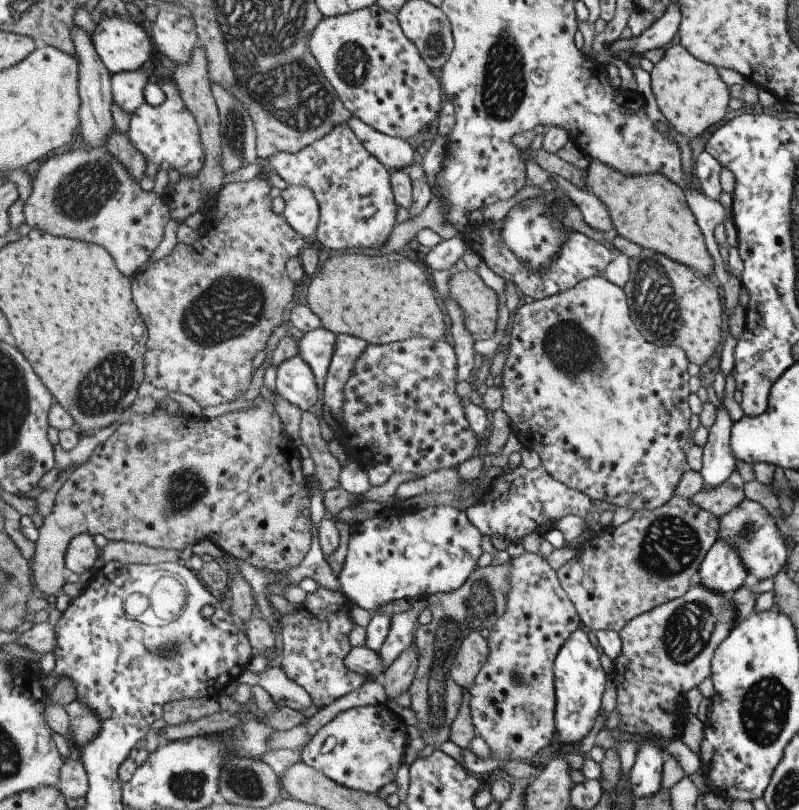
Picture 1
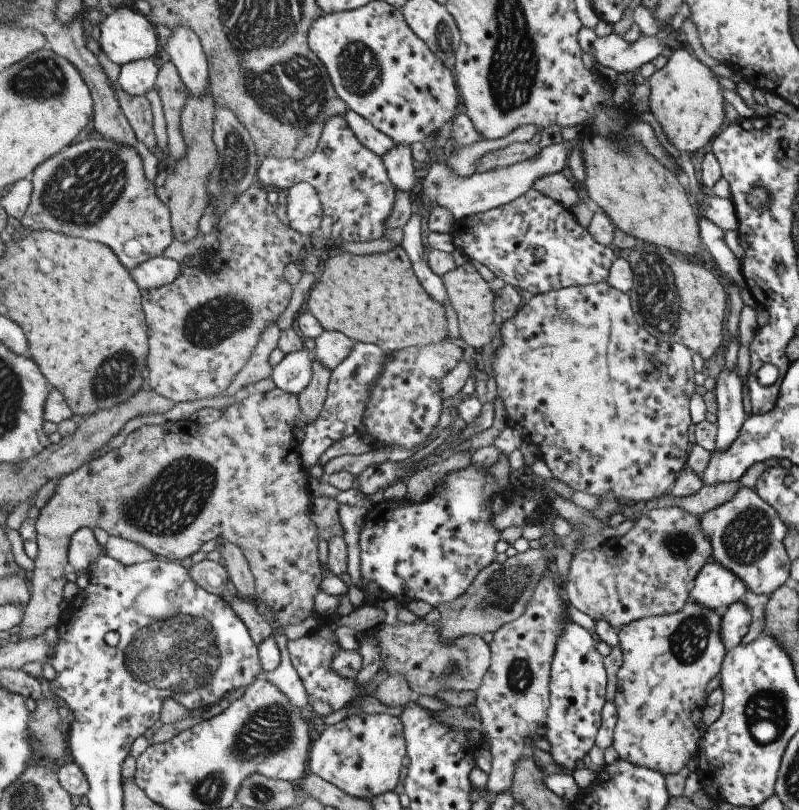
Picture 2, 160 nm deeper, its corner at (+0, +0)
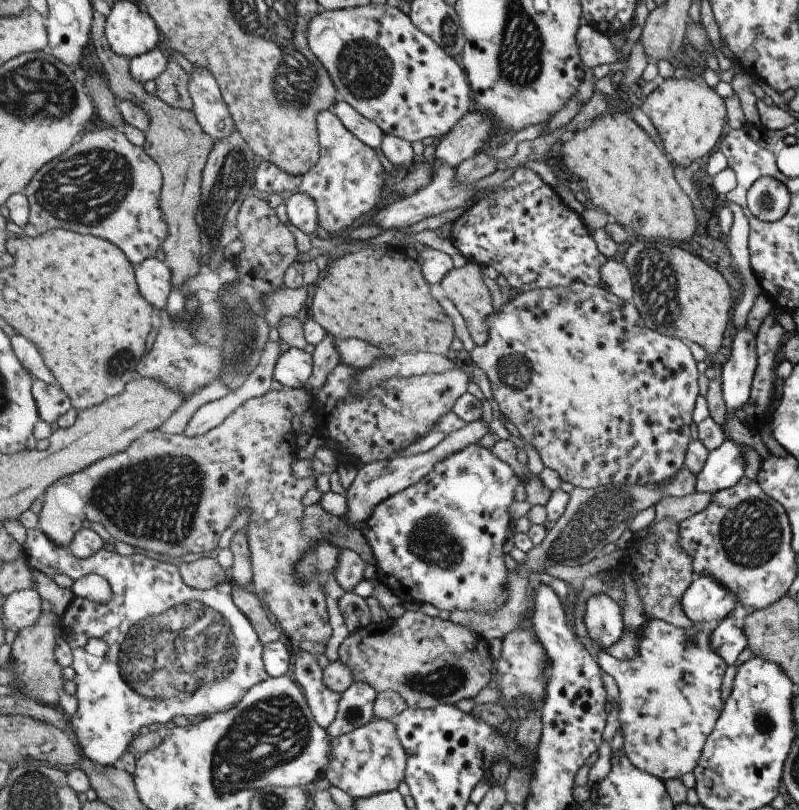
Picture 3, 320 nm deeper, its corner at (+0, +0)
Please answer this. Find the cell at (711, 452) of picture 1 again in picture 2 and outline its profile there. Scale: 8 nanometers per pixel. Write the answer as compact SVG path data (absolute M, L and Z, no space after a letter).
M723 367L715 379L712 389L716 400L716 445L715 449L725 450L737 438L743 421L748 414L745 414L742 400L745 397L745 382L736 373L735 368Z

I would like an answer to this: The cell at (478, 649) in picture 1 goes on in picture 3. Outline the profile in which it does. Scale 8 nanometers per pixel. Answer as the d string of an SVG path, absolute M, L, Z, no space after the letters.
M406 611L400 619L389 619L371 623L356 633L350 633L339 647L339 660L349 665L357 683L369 683L378 693L385 691L400 694L409 707L434 709L439 705L453 705L462 698L473 698L485 688L491 678L491 664L488 641L477 632L452 620L441 620L421 611Z

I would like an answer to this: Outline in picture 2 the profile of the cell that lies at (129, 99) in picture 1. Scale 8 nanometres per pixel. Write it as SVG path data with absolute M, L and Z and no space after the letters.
M151 58L121 66L119 84L132 95L144 95L156 86L160 68Z

